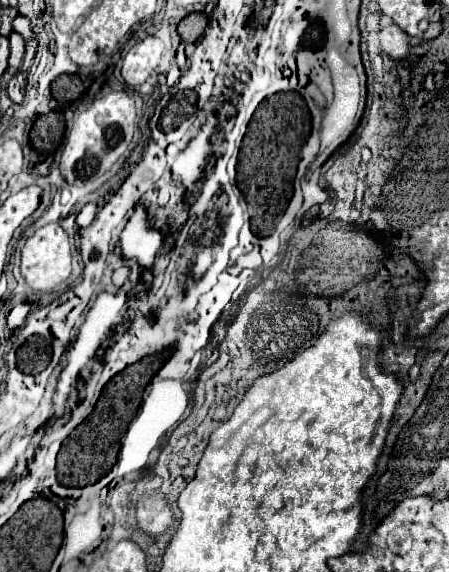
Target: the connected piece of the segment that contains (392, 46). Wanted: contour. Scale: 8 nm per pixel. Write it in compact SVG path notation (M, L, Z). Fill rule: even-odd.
M385 23L385 27L379 33L379 39L381 39L381 49L389 57L393 59L407 57L409 35L405 35L405 31L401 31L401 27L397 27L395 23Z

